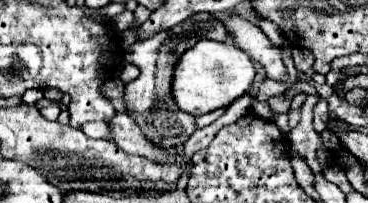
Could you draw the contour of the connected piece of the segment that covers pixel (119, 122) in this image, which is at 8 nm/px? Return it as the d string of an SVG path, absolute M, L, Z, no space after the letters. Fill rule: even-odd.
M117 112L107 124L111 128L109 140L115 142L127 154L139 154L151 160L165 160L165 156L169 156L167 150L149 144L149 140L141 136L141 130L137 128L137 124L133 124L133 118L129 114Z

